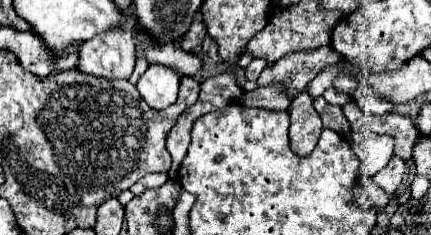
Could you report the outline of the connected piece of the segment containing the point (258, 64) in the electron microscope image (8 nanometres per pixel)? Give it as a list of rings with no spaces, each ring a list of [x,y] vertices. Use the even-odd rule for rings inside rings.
[[[255,58],[255,60],[247,66],[247,80],[257,80],[265,66],[267,66],[267,60],[263,60],[263,58]]]

